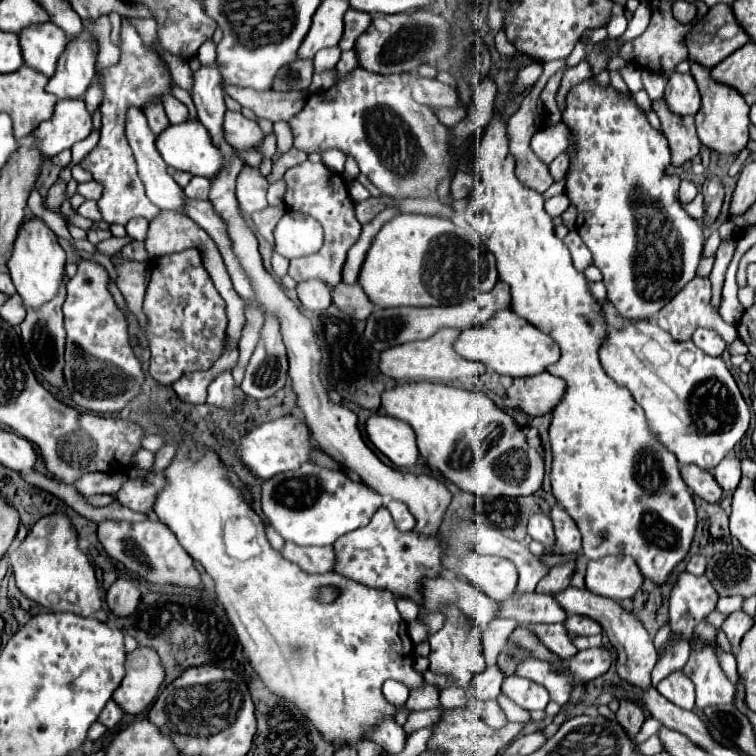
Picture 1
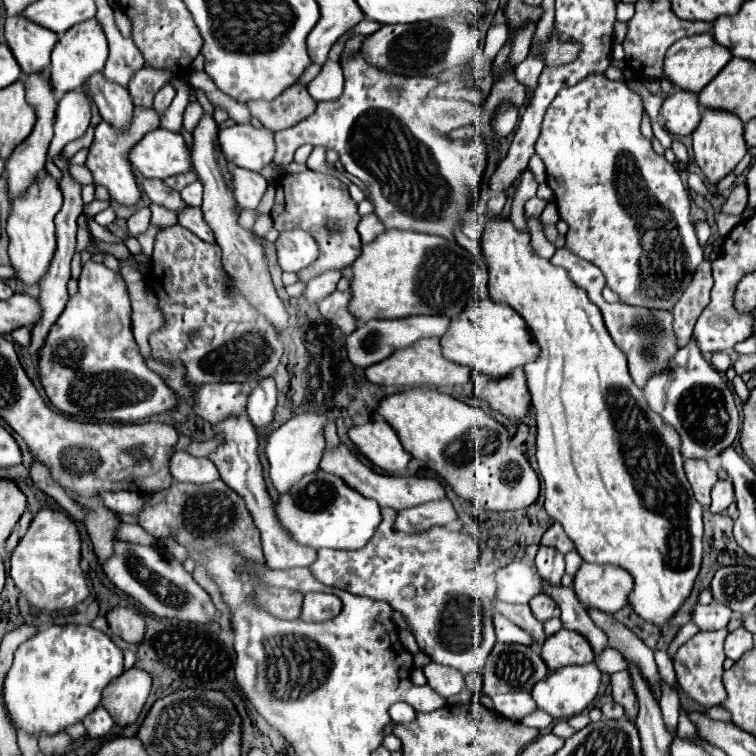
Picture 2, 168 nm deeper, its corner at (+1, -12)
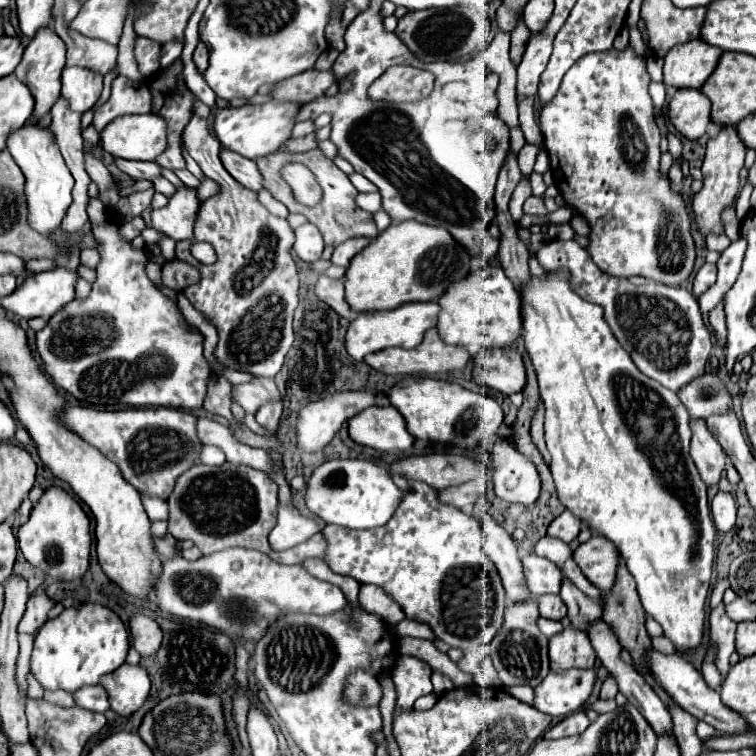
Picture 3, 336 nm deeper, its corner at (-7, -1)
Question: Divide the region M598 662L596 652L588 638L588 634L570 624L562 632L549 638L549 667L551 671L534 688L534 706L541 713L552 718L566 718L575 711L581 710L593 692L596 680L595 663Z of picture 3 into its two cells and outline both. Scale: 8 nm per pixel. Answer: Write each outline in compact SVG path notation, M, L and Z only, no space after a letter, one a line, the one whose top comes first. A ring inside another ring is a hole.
M570 624L549 638L549 667L561 672L572 668L592 668L598 662L588 634Z
M595 666L549 671L548 676L534 688L533 707L552 718L566 718L590 701L597 682L596 675Z

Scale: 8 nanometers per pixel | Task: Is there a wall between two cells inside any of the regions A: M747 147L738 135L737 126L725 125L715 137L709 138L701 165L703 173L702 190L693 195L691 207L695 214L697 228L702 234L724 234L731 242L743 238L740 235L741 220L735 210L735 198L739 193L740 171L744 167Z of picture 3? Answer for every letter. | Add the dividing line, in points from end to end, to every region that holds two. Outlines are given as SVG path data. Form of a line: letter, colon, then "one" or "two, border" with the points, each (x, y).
A: two, border (733, 204), (728, 205), (720, 214), (723, 233)

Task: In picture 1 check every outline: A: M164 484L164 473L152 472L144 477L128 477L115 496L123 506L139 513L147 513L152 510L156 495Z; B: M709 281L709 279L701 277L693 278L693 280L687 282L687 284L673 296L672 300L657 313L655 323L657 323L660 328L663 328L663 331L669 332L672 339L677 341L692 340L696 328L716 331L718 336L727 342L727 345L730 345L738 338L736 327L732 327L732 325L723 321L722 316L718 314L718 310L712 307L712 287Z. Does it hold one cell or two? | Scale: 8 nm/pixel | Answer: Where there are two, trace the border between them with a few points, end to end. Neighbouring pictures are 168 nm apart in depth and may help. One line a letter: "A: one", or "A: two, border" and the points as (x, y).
A: one
B: one

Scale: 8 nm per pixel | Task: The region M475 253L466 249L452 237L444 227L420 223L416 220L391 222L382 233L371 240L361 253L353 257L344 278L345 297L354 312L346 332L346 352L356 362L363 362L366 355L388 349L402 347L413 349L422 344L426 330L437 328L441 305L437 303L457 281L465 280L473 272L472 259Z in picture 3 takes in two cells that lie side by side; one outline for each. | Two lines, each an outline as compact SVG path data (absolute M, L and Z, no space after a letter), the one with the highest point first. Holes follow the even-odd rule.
M416 220L391 222L382 233L371 240L361 253L353 257L344 278L345 297L354 315L362 312L391 310L411 302L438 302L457 281L465 280L473 272L475 253L466 249L444 227L420 223Z
M411 302L391 310L362 312L354 315L346 332L346 352L356 362L363 362L366 355L388 349L402 347L413 349L422 344L426 330L437 328L441 305L437 302Z

